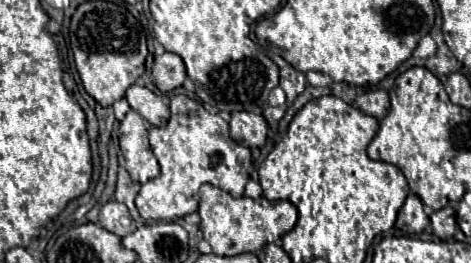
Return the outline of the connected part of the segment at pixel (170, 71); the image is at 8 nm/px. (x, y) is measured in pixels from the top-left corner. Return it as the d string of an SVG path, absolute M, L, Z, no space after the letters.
M164 53L160 57L154 59L154 67L152 67L152 75L154 75L154 83L162 93L168 93L176 87L180 87L186 79L186 67L184 61L174 55L174 53Z

